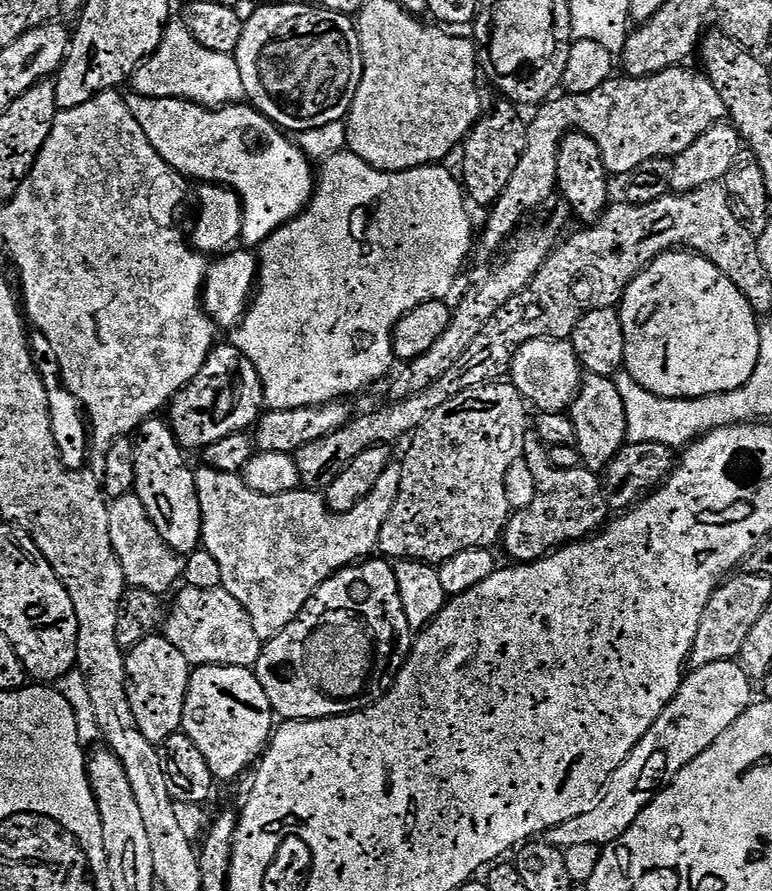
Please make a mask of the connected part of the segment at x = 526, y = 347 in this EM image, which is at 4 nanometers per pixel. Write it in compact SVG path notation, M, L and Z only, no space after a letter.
M542 334L537 340L522 345L512 359L510 383L533 409L536 407L537 413L567 413L571 409L572 400L580 392L581 379L580 359L578 354L574 354L574 346L568 338L551 340L548 334Z

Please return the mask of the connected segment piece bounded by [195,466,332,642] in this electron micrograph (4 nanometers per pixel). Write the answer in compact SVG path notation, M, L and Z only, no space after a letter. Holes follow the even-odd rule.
M207 466L195 469L196 489L198 490L198 506L202 510L203 551L214 554L218 567L222 569L222 587L250 614L254 622L254 634L262 642L273 640L306 606L310 594L332 577L328 572L296 572L296 540L304 540L300 536L300 528L324 528L324 519L328 513L328 501L319 491L297 490L292 492L292 528L288 528L288 492L277 496L258 494L244 485L243 479L234 472L219 472ZM288 532L296 532L292 540L288 540Z

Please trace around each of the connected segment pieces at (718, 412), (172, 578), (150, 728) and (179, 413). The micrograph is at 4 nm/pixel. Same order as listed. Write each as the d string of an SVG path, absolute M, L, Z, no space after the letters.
M626 370L617 372L614 379L618 394L622 394L622 406L626 406L629 444L658 442L667 448L680 450L716 428L732 428L735 425L738 399L735 392L719 392L698 398L666 398L643 388Z
M129 494L109 503L108 517L110 542L122 566L125 585L157 594L165 594L164 592L168 591L171 593L181 583L182 560L166 546L166 542L162 542L154 522L150 522L150 514L146 514L146 506L142 506L136 495Z
M153 634L132 648L124 657L124 678L128 689L130 710L142 738L157 746L181 731L184 723L184 703L188 693L190 666L182 653L163 634Z
M220 342L209 352L202 370L188 383L184 391L174 394L170 401L174 438L185 450L203 450L218 438L235 432L248 432L265 411L264 387L258 370L231 342Z

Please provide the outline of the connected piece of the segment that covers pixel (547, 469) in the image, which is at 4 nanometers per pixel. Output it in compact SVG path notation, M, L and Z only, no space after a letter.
M529 430L524 439L522 458L534 474L536 493L530 506L515 509L509 515L508 525L504 527L502 549L509 556L509 561L533 564L535 560L549 556L557 548L589 539L605 527L610 509L604 497L601 477L591 468L581 466L574 470L558 470L550 462L548 448L532 430Z

